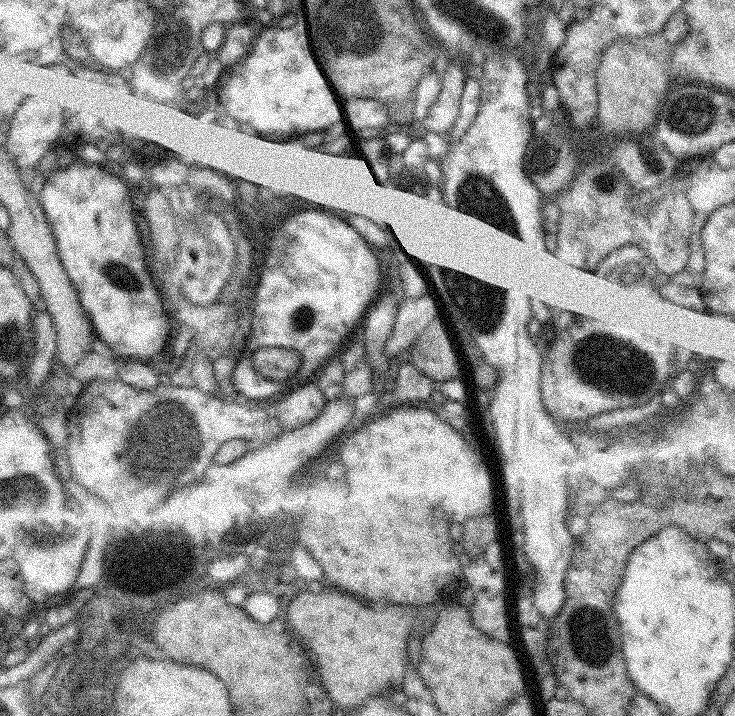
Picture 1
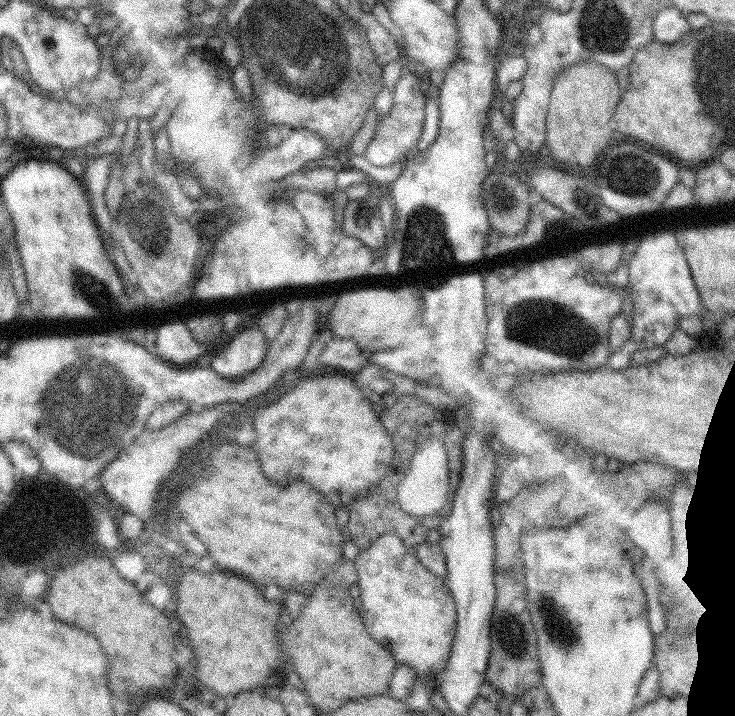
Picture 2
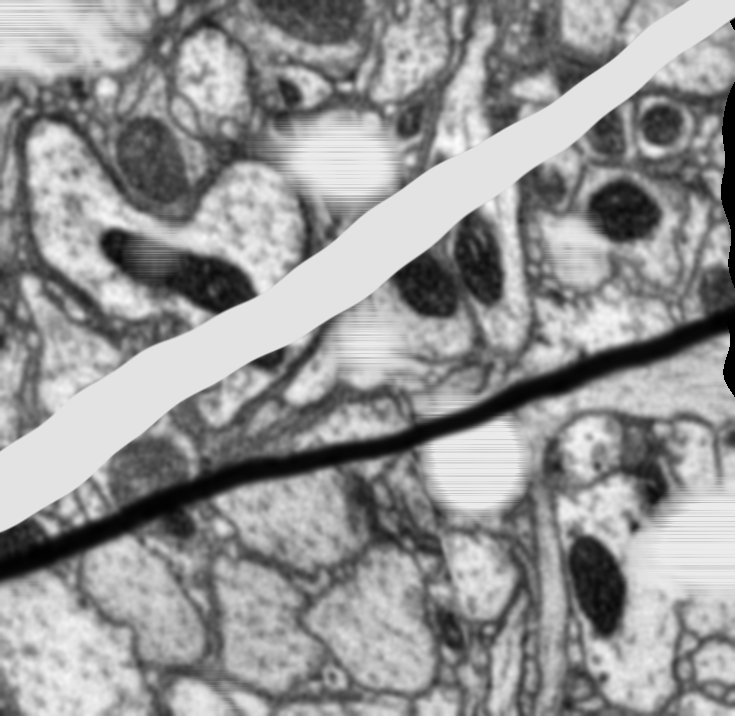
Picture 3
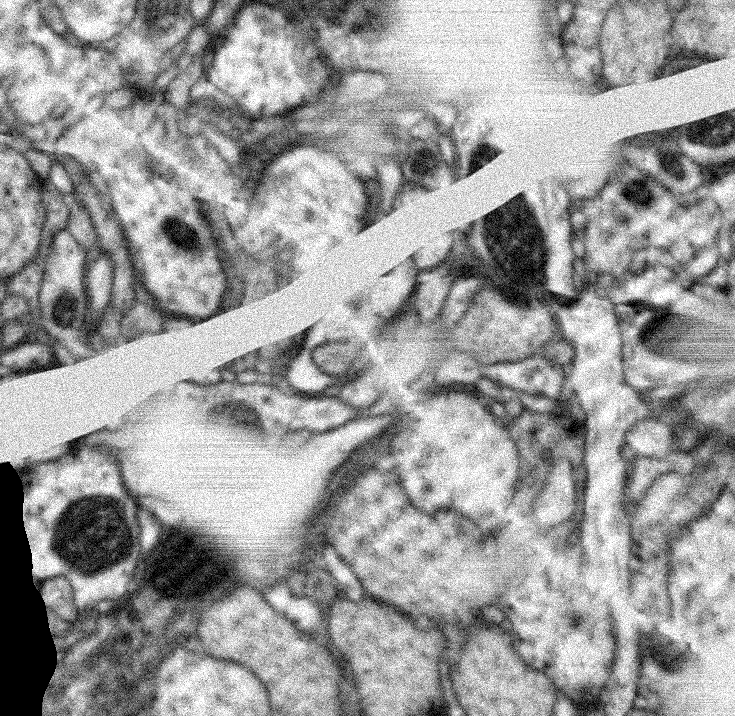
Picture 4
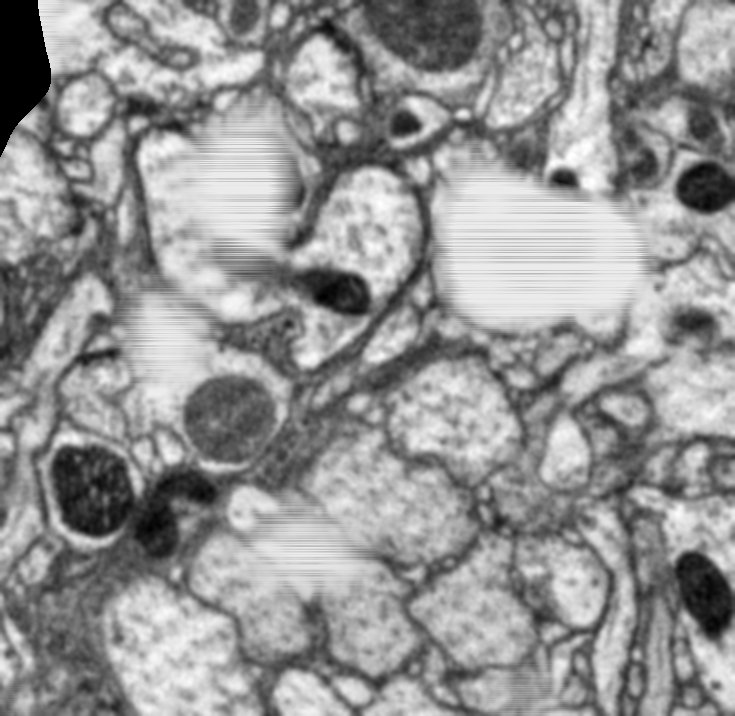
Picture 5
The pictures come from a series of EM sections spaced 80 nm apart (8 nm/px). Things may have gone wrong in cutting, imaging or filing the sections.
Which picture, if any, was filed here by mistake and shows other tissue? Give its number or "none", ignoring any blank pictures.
none

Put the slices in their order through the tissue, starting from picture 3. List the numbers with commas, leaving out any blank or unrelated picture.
3, 5, 2, 4, 1

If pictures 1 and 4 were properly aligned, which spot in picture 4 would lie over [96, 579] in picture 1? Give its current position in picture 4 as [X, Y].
[146, 585]

